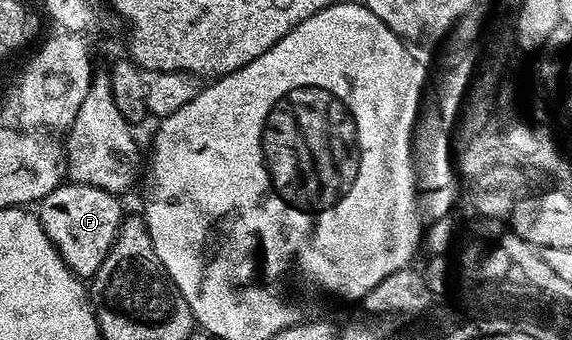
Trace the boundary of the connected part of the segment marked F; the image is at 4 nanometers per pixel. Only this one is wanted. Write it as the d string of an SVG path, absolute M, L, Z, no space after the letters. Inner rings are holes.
M62 181L47 196L43 196L35 213L43 224L43 232L59 252L59 256L76 272L82 280L92 279L93 274L103 264L109 246L115 244L115 236L123 221L122 199L103 188L91 184Z

